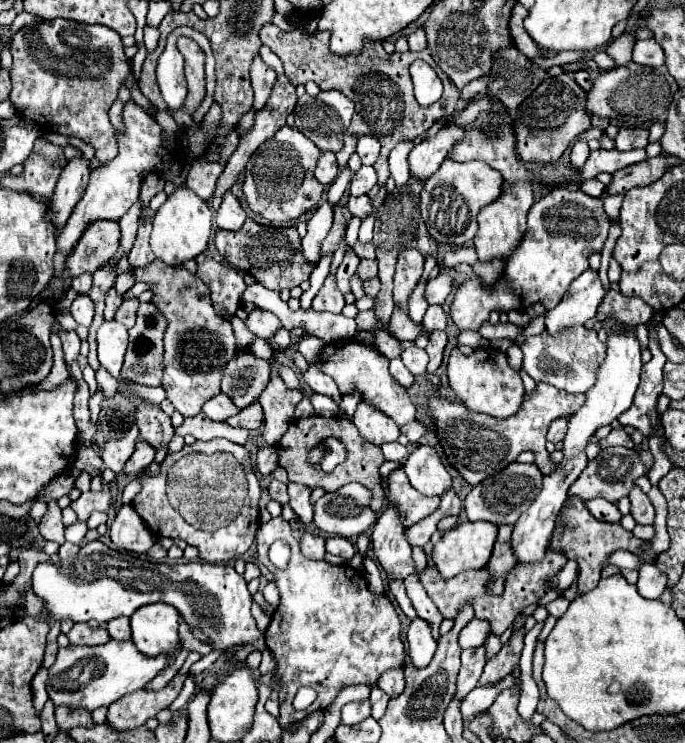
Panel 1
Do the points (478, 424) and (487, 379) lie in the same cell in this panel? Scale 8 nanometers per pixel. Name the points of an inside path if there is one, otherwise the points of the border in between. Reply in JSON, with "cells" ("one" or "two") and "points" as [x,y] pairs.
{"cells":"two","points":[[456,401],[461,402],[473,413],[490,415],[498,420],[505,420],[517,413],[521,408],[524,396],[526,396]]}

